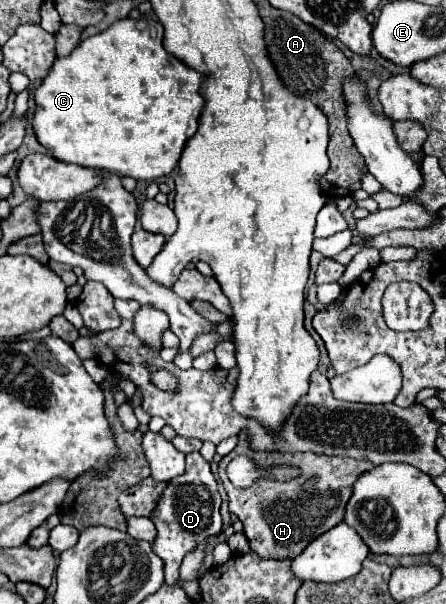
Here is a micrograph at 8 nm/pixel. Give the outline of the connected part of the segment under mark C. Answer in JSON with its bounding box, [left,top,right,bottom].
[33,18,203,180]

